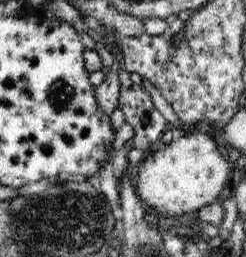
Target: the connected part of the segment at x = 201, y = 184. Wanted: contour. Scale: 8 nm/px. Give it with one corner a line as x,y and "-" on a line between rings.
192,127
184,135
176,135
168,145
156,145
136,169
139,200
148,203
160,215
193,215
206,205
214,204
222,195
230,173
228,160
220,154
216,140
198,128

